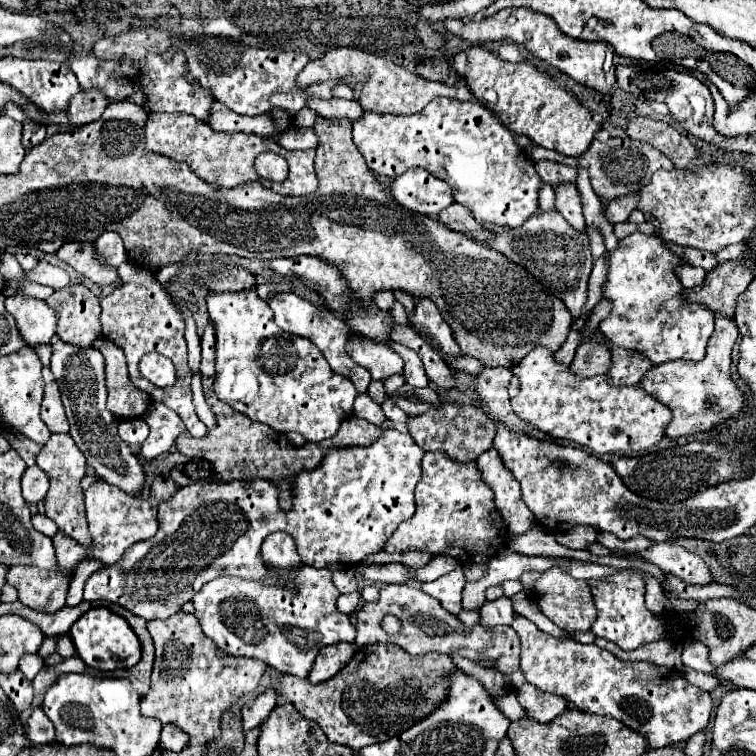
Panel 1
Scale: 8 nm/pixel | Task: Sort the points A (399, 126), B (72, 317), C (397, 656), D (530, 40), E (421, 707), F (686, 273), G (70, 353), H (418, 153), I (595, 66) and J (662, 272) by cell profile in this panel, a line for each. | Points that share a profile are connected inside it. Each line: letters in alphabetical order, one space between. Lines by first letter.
A H
B
C E
D I
F
G
J

